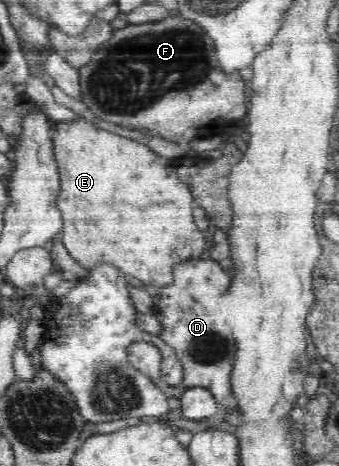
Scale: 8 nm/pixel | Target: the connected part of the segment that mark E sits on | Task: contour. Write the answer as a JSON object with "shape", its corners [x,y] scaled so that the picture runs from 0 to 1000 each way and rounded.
{"shape":[[[224,247],[224,260],[204,266],[162,266],[159,273],[159,328],[171,365],[180,380],[180,410],[171,416],[168,440],[171,448],[183,457],[186,487],[183,487],[183,513],[186,526],[198,536],[198,543],[239,569],[254,573],[277,569],[292,562],[286,552],[322,552],[322,560],[345,560],[339,571],[357,569],[357,579],[395,603],[395,607],[419,612],[445,612],[463,620],[504,612],[510,603],[510,575],[534,562],[549,562],[569,556],[587,556],[605,534],[605,515],[599,498],[581,489],[581,483],[569,474],[566,448],[575,442],[569,436],[572,421],[560,410],[560,403],[537,388],[519,367],[513,343],[484,341],[463,335],[451,324],[434,318],[428,311],[413,311],[398,303],[354,294],[342,285],[322,285],[307,277],[286,275],[280,268],[260,264],[242,255],[233,247]]]}

